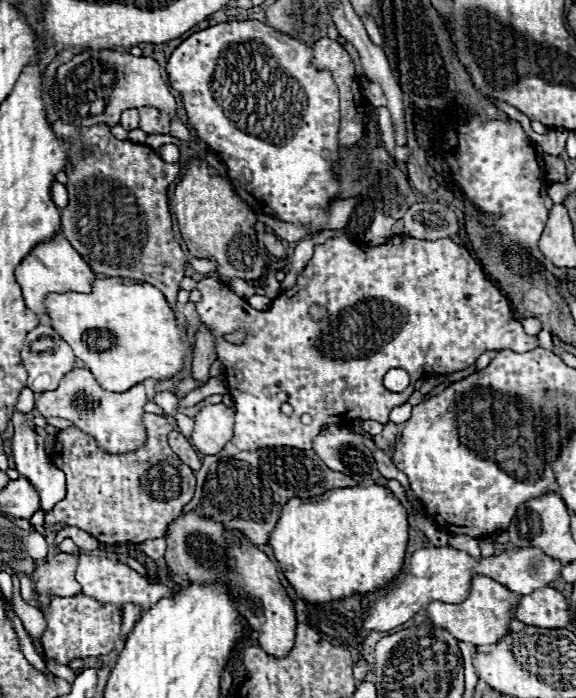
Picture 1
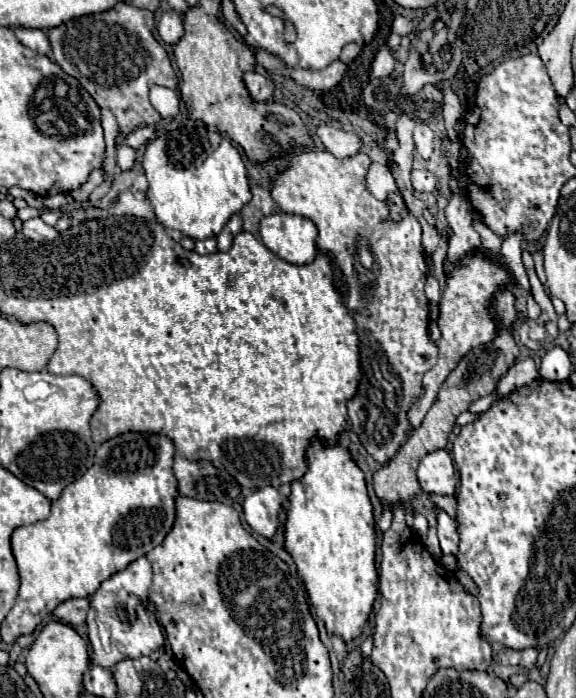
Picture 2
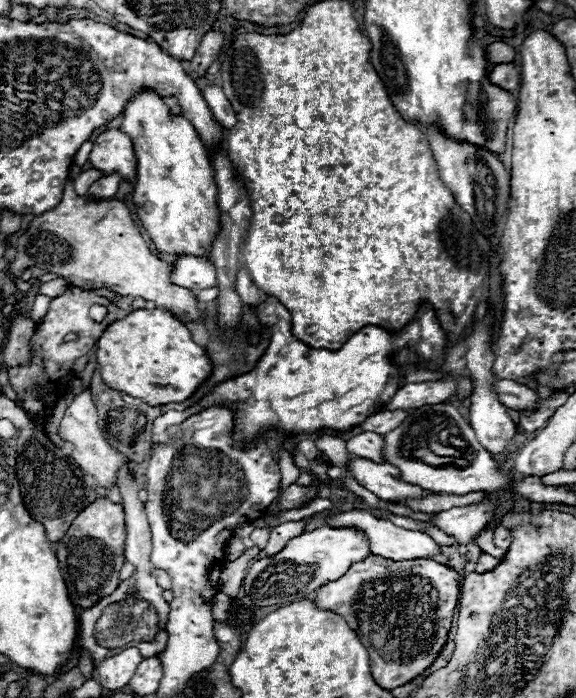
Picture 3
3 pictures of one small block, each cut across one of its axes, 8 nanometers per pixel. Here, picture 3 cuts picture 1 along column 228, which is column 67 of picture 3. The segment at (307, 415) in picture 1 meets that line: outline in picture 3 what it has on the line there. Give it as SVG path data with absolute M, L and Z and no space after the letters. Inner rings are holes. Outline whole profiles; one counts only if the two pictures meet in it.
M70 286L62 296L52 298L48 314L36 324L34 336L30 338L30 348L32 356L26 366L14 366L8 370L8 380L12 390L18 394L18 406L28 414L30 424L34 424L42 434L46 434L46 422L50 418L48 404L42 400L44 396L52 396L54 400L64 396L66 390L70 388L70 382L74 380L74 362L88 354L94 342L102 336L102 332L120 316L120 308L114 306L108 298L96 296L92 290L82 290L76 286ZM92 304L102 304L108 308L108 316L98 324L90 320L88 310ZM68 332L78 332L80 340L76 342L64 342L64 336Z

